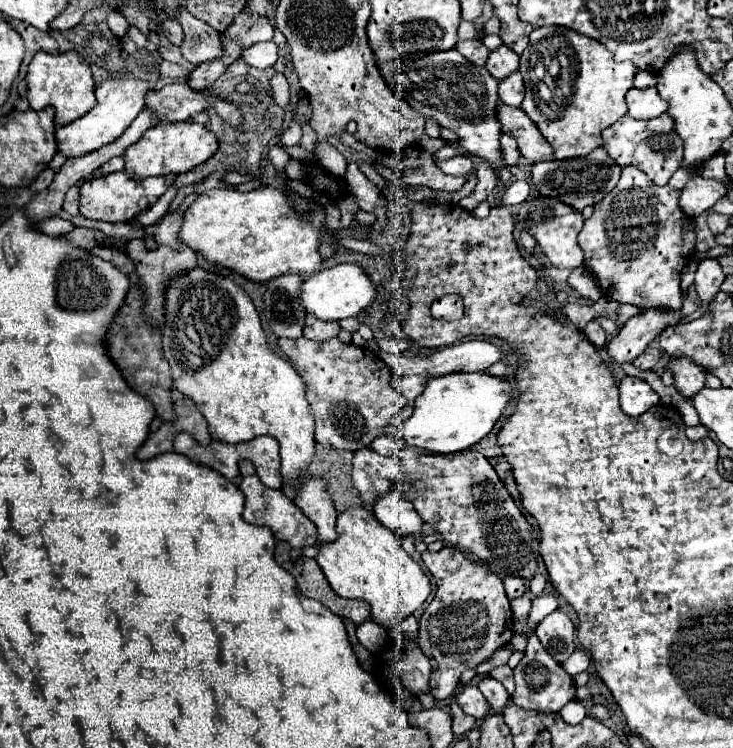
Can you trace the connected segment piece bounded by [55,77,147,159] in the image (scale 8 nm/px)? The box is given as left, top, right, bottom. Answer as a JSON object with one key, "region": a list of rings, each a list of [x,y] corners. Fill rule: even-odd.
{"region":[[[125,77],[125,79],[107,79],[95,89],[97,105],[77,121],[63,125],[55,131],[59,153],[67,159],[87,155],[89,151],[97,151],[107,143],[113,143],[131,123],[133,119],[143,111],[145,107],[145,95],[147,95],[147,81]]]}

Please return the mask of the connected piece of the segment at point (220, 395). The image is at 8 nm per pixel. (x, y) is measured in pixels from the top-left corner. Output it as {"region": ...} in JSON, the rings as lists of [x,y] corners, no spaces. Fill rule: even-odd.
{"region":[[[195,267],[179,275],[167,289],[165,327],[163,327],[163,353],[171,365],[173,387],[189,397],[197,411],[207,419],[209,435],[223,443],[243,443],[259,435],[271,435],[281,445],[281,479],[283,485],[293,485],[295,479],[309,467],[315,455],[313,439],[313,411],[305,397],[303,379],[287,359],[275,355],[261,329],[259,315],[249,295],[233,283],[231,277]]]}

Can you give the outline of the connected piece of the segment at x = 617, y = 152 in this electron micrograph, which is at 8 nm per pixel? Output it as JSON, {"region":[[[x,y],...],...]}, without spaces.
{"region":[[[667,113],[649,121],[637,121],[629,115],[621,117],[617,123],[603,131],[603,147],[615,163],[619,163],[621,167],[633,165],[641,169],[643,173],[647,173],[647,177],[651,177],[655,185],[667,185],[667,181],[683,161],[683,141],[677,135],[673,119]]]}

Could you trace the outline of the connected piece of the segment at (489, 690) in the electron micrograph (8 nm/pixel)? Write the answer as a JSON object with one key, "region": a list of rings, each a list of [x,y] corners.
{"region":[[[483,677],[477,687],[485,695],[485,699],[489,701],[493,711],[503,711],[505,705],[509,703],[509,693],[507,693],[507,689],[499,681],[495,681],[491,677]]]}

